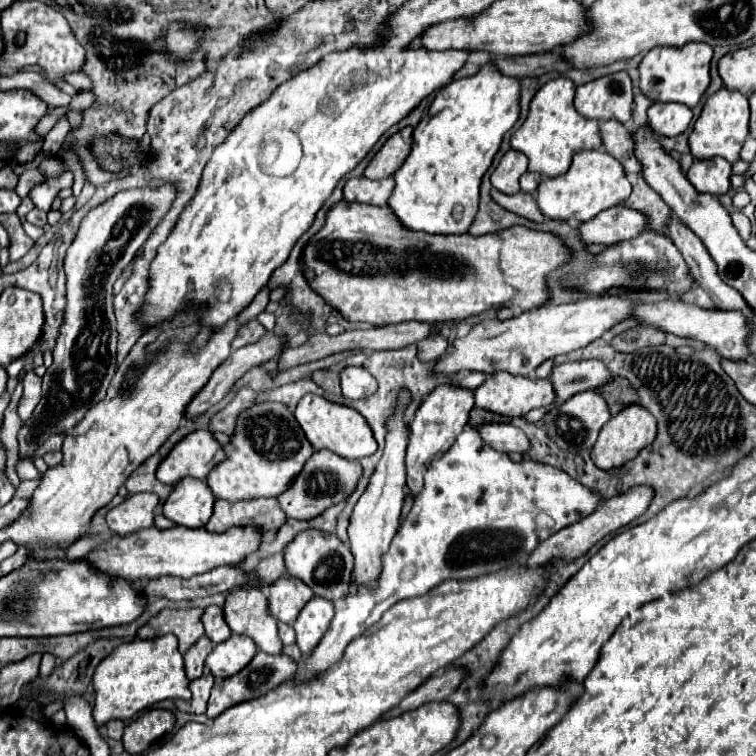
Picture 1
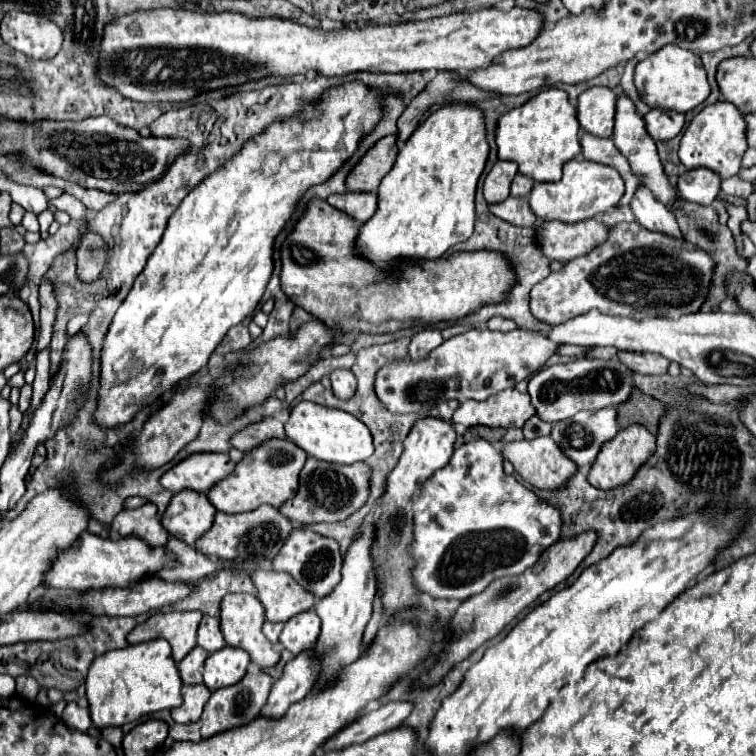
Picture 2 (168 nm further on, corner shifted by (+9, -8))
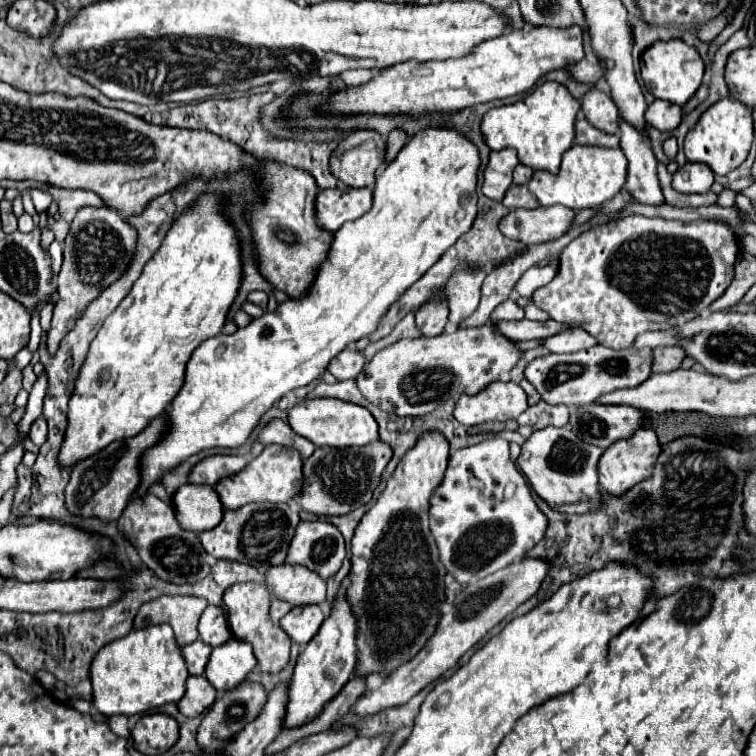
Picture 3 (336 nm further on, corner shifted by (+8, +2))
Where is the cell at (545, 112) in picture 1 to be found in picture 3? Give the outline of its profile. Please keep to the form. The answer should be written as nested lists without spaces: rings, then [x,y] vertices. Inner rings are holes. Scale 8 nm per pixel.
[[[545,82],[537,86],[525,100],[519,100],[509,106],[491,108],[483,116],[481,134],[491,150],[511,146],[517,150],[521,164],[533,170],[549,170],[557,174],[563,152],[573,146],[577,110],[579,102],[565,90],[565,86],[557,82]]]

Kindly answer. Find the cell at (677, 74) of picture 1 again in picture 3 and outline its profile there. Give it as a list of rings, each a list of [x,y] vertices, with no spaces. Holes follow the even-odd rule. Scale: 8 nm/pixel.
[[[657,40],[641,56],[641,78],[647,90],[661,100],[683,106],[701,86],[705,74],[705,64],[699,52],[693,46],[687,46],[683,40]]]

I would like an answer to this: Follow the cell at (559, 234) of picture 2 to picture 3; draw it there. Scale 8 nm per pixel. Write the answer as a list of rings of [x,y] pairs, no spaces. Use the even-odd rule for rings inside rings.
[[[539,206],[535,210],[519,208],[511,210],[509,216],[499,222],[499,230],[511,240],[521,240],[523,244],[539,244],[563,236],[571,226],[573,216],[575,212],[565,206]]]

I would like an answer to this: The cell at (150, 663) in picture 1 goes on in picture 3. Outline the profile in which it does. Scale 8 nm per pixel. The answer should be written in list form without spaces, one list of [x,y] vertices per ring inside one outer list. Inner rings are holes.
[[[157,624],[133,630],[129,636],[101,648],[91,664],[93,704],[99,712],[121,712],[131,716],[159,708],[167,702],[179,702],[185,694],[189,672],[179,646],[171,648],[169,644],[177,644],[173,628],[169,624]]]

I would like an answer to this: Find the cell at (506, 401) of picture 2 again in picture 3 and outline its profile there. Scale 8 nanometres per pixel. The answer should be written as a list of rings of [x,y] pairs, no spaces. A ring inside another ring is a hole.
[[[493,382],[481,392],[469,396],[463,394],[457,404],[453,416],[463,426],[477,426],[489,420],[511,420],[527,410],[527,394],[521,386],[513,382]]]

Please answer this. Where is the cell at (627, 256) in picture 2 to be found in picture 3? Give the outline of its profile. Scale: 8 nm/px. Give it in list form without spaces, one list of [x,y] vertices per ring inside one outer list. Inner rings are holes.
[[[627,216],[599,224],[577,236],[561,252],[559,274],[547,286],[541,286],[533,294],[531,302],[549,312],[553,320],[573,328],[583,328],[607,348],[631,348],[635,338],[643,332],[675,328],[697,318],[703,308],[707,308],[729,288],[735,274],[733,266],[737,254],[739,248],[735,242],[735,228],[727,222],[695,220],[685,224],[663,218]]]

